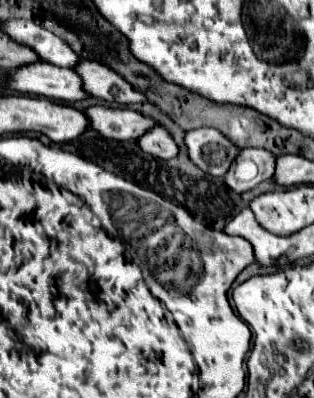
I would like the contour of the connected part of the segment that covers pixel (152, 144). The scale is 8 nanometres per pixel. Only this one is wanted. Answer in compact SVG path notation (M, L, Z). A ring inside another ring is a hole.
M156 126L152 128L146 136L142 136L138 140L138 146L146 152L146 154L152 154L154 158L162 158L162 160L172 160L178 156L180 148L178 144L174 142L172 134L162 128L162 126Z

